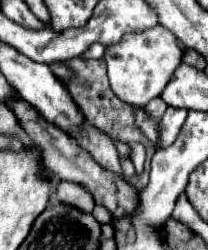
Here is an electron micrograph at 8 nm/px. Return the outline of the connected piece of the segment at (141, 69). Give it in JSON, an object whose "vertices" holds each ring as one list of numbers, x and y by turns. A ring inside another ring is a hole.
{"vertices":[[159,23,147,31,133,31,131,35,123,35,121,41,107,45,103,55,113,93,123,103,129,103,133,107,145,107,153,97,161,95,165,85,171,81,175,69,181,65,183,53,185,51,175,35]]}

